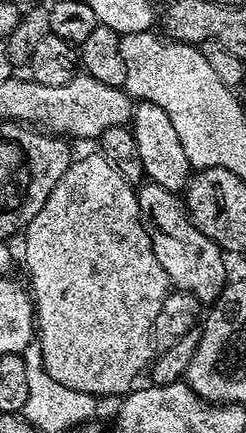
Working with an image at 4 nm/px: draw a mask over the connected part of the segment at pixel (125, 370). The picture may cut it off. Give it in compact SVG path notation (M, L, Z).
M102 154L87 155L84 159L76 158L70 169L57 181L53 193L49 193L49 201L29 221L23 239L23 255L27 258L27 271L31 274L30 294L33 296L33 314L37 324L37 341L43 350L45 369L53 381L61 381L65 389L77 389L81 393L89 393L96 397L102 395L119 395L123 397L132 390L135 378L148 370L153 358L153 336L151 330L157 321L157 313L161 313L161 301L165 301L169 290L169 280L165 269L161 269L161 261L157 261L157 253L153 253L153 245L149 241L149 233L143 219L139 215L139 196L136 188L117 173L117 169Z

